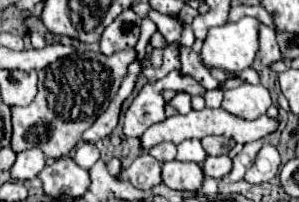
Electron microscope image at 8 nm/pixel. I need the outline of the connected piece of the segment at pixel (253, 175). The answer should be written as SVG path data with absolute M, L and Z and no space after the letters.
M265 143L263 149L257 153L255 163L247 169L245 173L245 181L247 183L265 183L271 181L279 171L279 153L273 145Z

